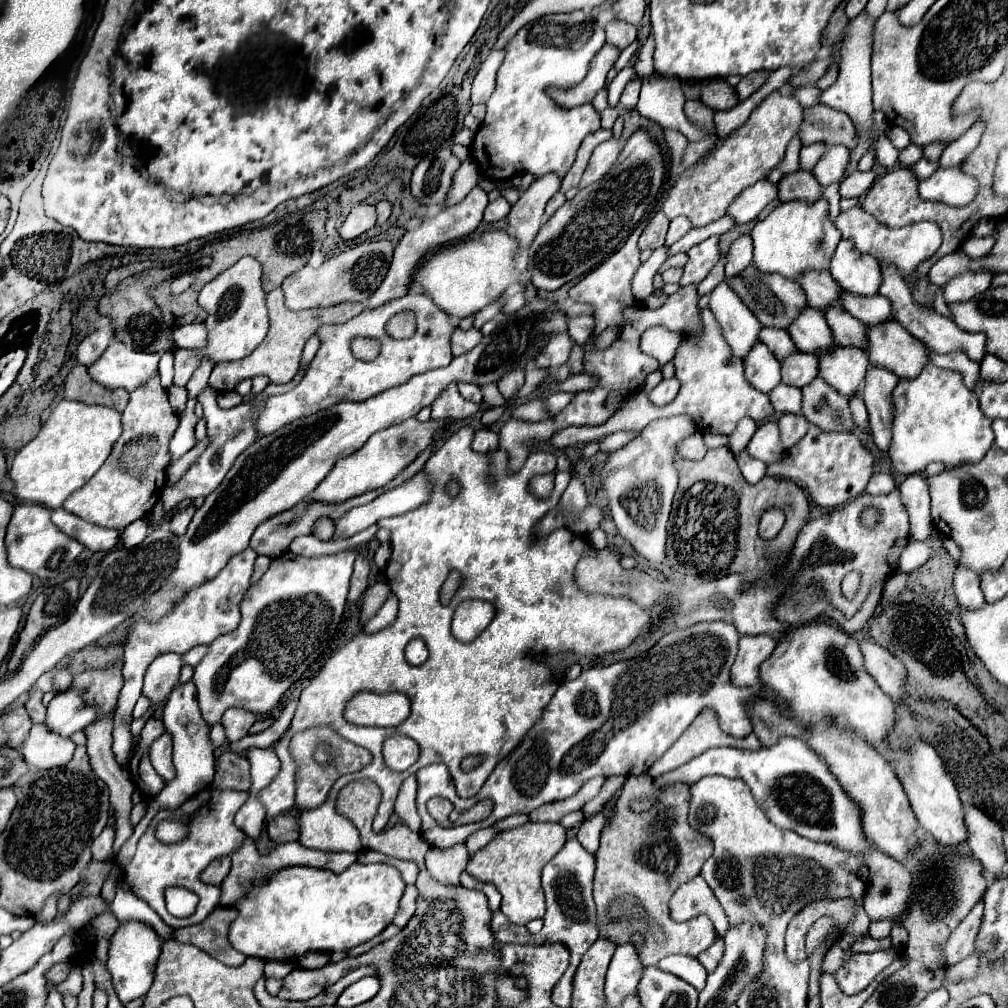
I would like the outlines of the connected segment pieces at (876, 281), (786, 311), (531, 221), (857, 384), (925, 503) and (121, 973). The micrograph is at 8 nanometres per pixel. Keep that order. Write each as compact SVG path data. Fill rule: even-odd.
M840 240L830 262L830 274L842 290L858 296L874 296L882 284L880 264L870 256L854 252L854 244L848 240Z
M754 266L746 268L746 272L738 276L738 280L728 280L728 284L734 288L734 292L738 292L738 296L742 296L742 302L768 328L788 330L790 324L796 320L796 316L804 308L808 308L806 294L796 280L782 280L782 276L758 276L758 272L754 272Z
M550 172L538 178L512 206L508 214L508 222L510 222L510 232L514 234L514 238L520 240L520 250L528 250L528 246L532 244L534 236L538 234L542 226L544 206L558 192L560 184L562 184L562 178Z
M834 346L830 354L824 354L818 360L822 372L820 378L826 380L842 396L852 398L862 392L860 388L864 386L866 370L870 366L868 354L864 350Z
M910 474L900 484L900 498L910 516L910 538L926 540L932 534L932 518L930 518L930 496L926 488L926 480L922 474Z
M130 922L130 924L122 924L118 928L118 932L114 934L114 940L110 942L106 964L112 974L114 990L122 1004L128 1004L134 998L142 998L148 992L148 988L154 982L154 970L156 970L156 962L162 952L162 944L164 944L164 940L146 924Z

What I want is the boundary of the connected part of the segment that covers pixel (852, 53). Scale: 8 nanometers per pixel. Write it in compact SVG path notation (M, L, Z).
M866 12L854 20L850 20L846 36L842 40L842 56L840 56L840 74L838 80L820 94L820 102L832 106L834 110L846 112L858 134L868 134L872 130L872 84L870 84L870 32L874 22L866 16Z

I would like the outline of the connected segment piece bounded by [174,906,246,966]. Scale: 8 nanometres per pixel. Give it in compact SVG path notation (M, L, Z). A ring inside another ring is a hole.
M220 906L204 922L186 926L174 932L174 938L206 950L210 956L214 956L216 960L228 966L240 966L246 962L246 956L234 950L232 944L228 942L228 930L230 930L230 924L236 920L236 916L238 916L236 908Z

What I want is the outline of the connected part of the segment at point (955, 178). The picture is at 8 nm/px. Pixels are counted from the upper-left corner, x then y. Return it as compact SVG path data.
M960 166L938 168L934 176L920 182L920 196L924 200L938 200L950 206L970 204L974 198L976 180L960 170Z

